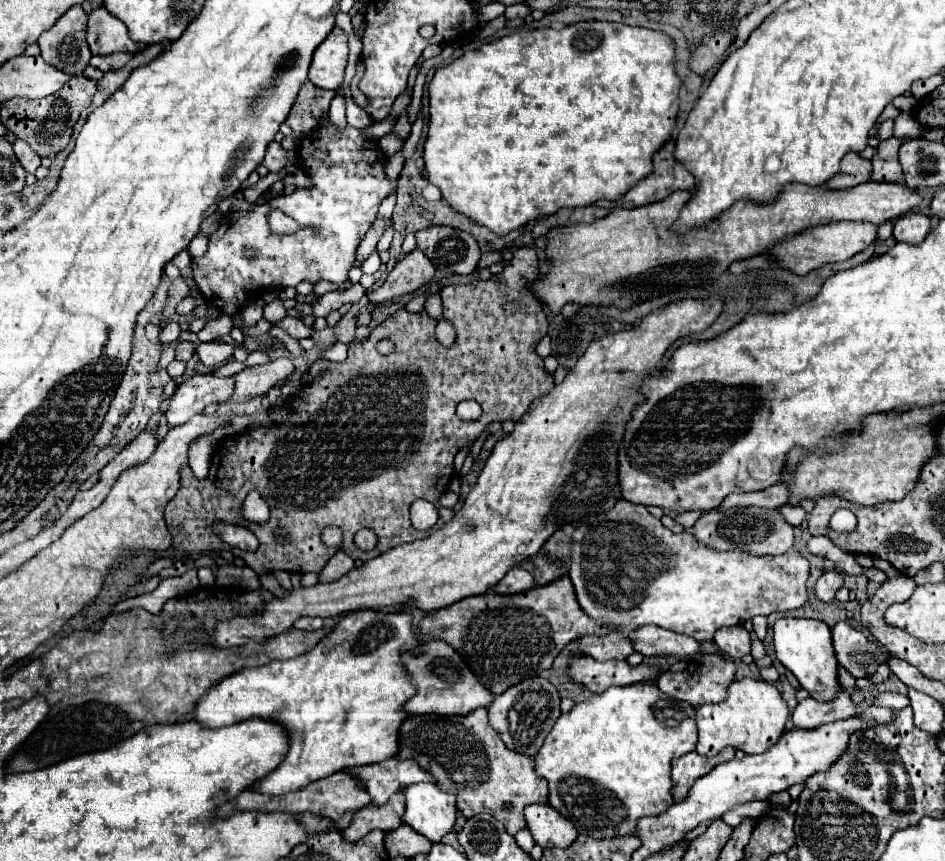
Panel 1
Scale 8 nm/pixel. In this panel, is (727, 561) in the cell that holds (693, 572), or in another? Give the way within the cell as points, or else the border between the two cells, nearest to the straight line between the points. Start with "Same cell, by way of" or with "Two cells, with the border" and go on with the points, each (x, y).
Same cell, by way of (728, 575)

